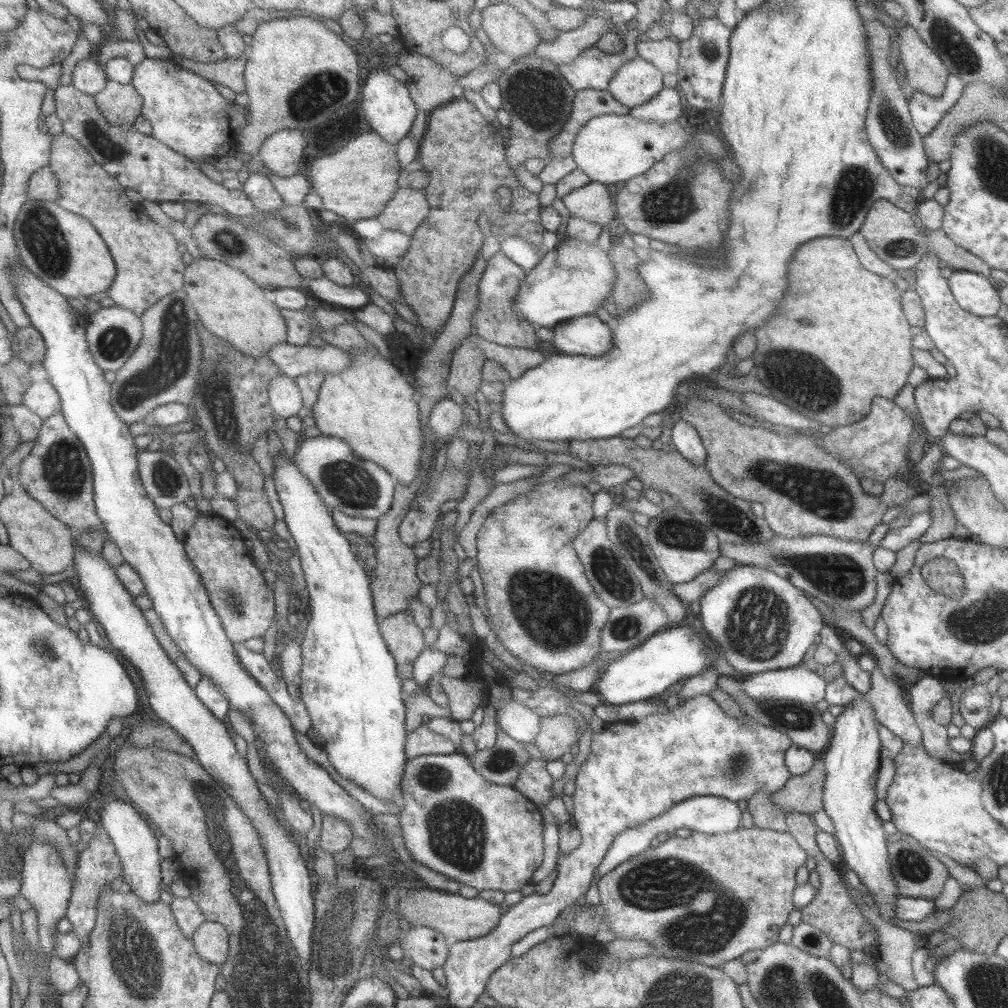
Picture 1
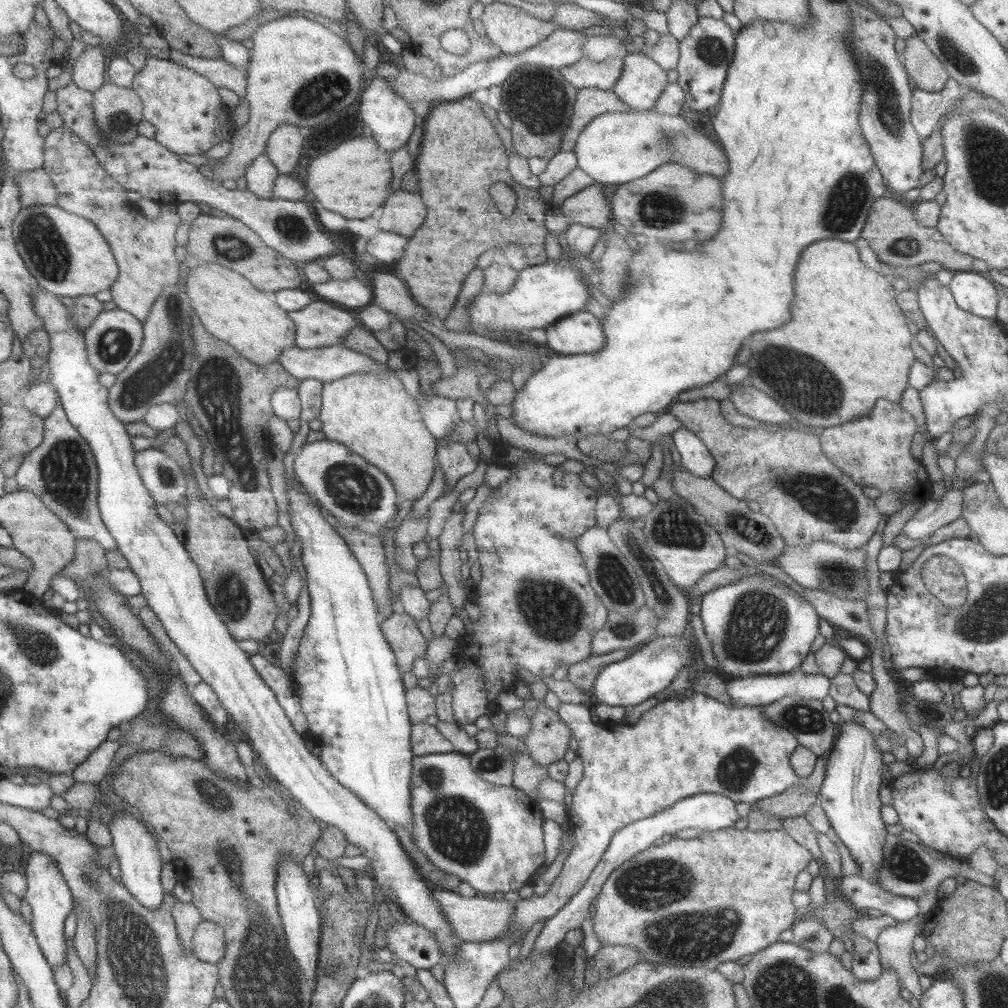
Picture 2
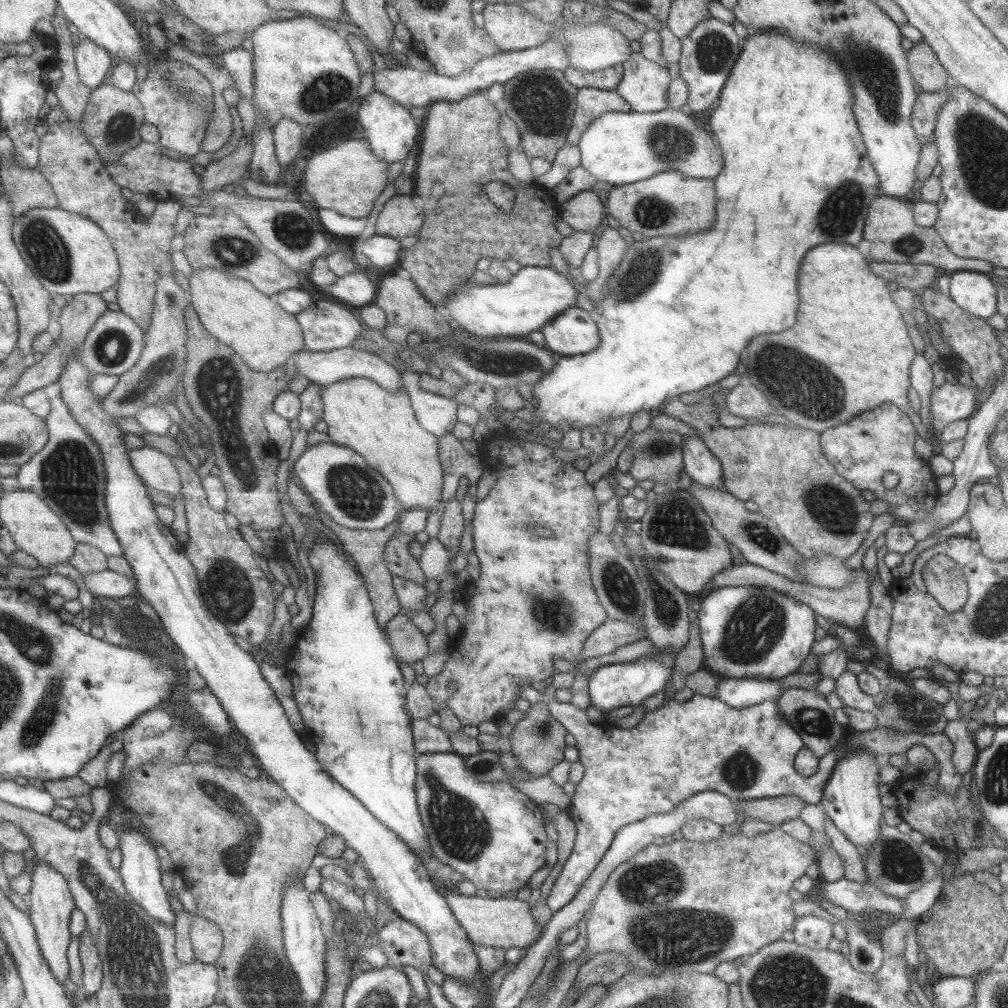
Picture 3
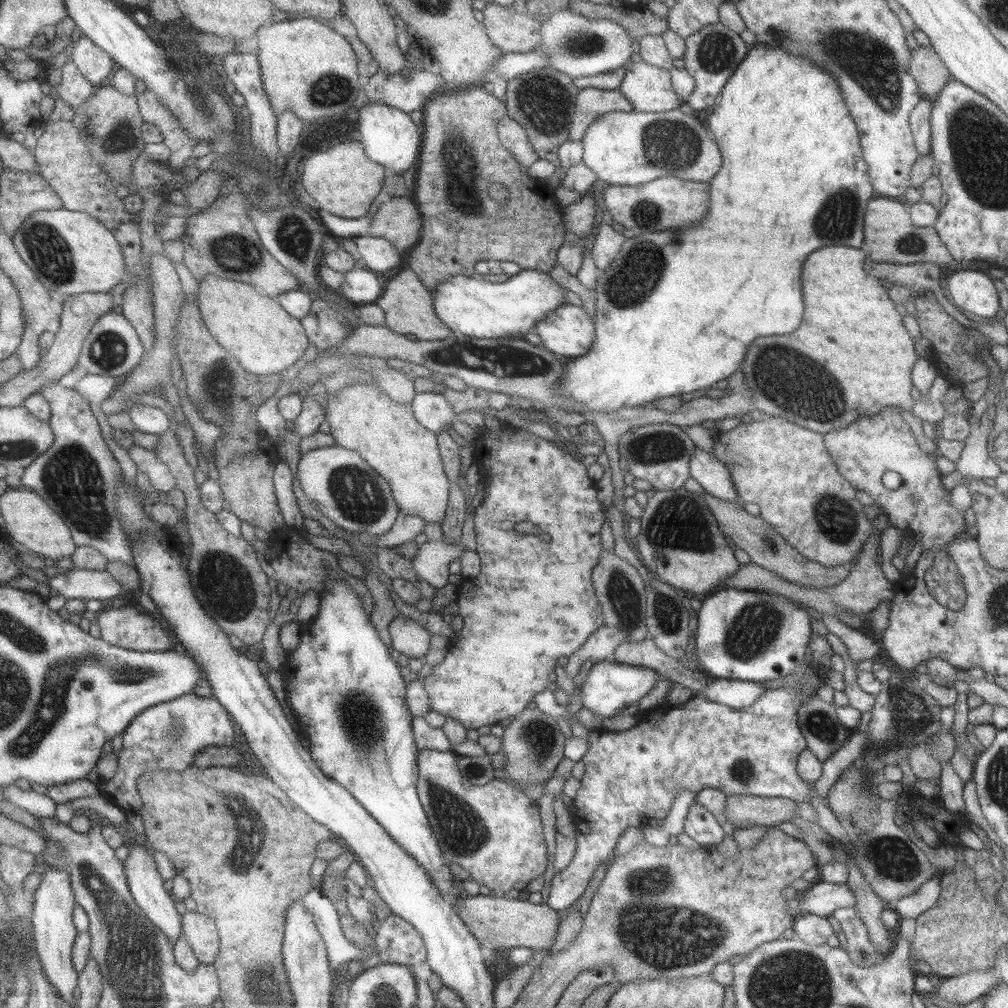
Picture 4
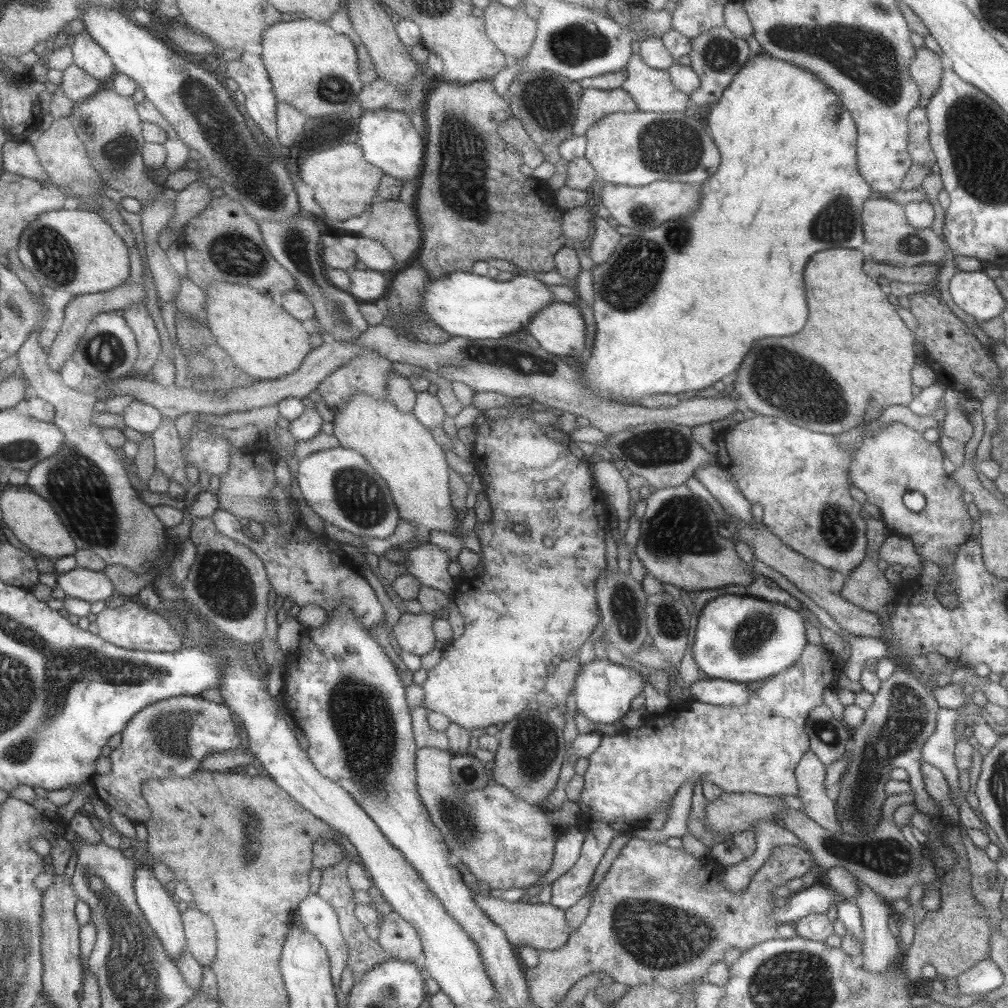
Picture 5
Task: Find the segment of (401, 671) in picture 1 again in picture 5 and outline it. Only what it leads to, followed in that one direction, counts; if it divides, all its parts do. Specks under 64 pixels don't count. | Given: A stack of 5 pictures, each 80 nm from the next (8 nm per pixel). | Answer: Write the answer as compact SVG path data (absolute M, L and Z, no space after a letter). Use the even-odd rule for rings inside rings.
M400 613L397 622L392 627L393 636L400 650L416 654L426 655L433 648L436 641L431 629L431 620L435 614Z

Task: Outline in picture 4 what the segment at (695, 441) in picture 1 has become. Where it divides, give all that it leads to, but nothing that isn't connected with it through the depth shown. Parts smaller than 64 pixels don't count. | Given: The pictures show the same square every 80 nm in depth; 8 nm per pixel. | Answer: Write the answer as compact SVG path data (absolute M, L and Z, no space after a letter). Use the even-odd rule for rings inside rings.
M693 448L688 463L688 476L699 483L704 492L726 501L735 501L741 506L736 489L725 465L701 448Z

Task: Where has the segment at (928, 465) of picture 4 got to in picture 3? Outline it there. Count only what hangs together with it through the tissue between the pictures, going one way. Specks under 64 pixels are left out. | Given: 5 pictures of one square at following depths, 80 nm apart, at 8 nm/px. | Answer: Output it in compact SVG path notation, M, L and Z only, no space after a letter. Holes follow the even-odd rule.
M882 402L843 424L825 429L819 441L823 457L835 467L837 474L843 475L855 488L870 490L876 498L885 500L889 514L907 524L924 521L940 495L928 462L914 453L915 434L906 412L894 404ZM885 472L897 474L895 487L883 486L881 478Z

